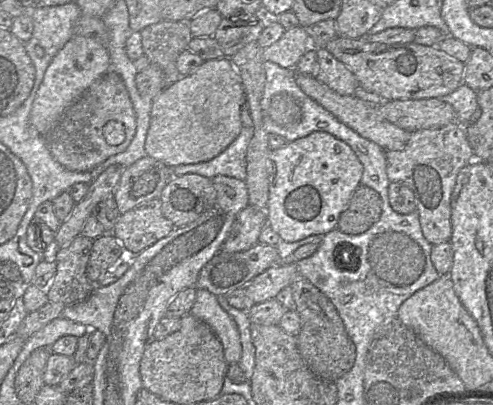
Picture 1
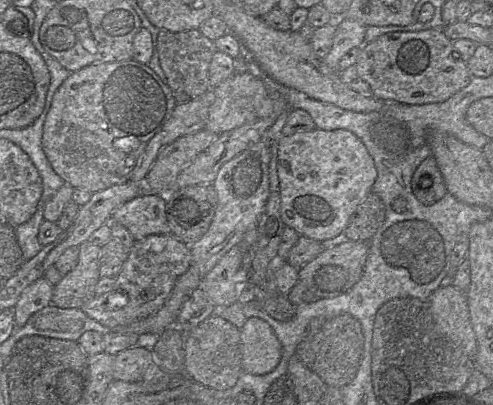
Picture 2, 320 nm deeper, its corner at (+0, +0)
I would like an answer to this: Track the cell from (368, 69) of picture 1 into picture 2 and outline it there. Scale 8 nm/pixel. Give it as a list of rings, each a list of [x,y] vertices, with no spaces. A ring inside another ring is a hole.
[[[441,28],[385,33],[363,44],[355,63],[359,77],[370,87],[370,95],[381,101],[409,105],[443,102],[466,87],[473,75],[467,63],[453,50]]]

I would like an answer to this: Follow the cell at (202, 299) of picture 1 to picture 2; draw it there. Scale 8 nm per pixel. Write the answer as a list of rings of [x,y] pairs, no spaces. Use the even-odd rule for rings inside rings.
[[[251,317],[239,330],[242,371],[253,375],[271,372],[281,359],[281,344],[270,325]]]

